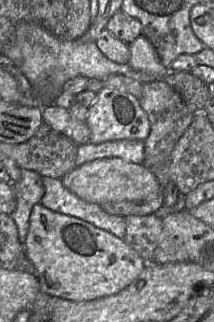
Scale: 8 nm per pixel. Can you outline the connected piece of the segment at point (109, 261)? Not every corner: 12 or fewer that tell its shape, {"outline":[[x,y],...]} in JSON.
{"outline":[[32,208],[23,246],[41,291],[90,301],[146,263],[124,239]]}

